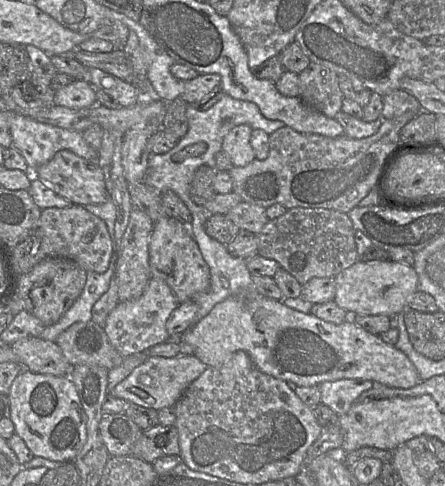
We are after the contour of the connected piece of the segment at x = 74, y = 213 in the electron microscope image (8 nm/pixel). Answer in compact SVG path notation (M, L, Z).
M72 204L65 208L45 208L37 221L43 231L43 251L46 257L68 258L86 271L104 273L110 264L113 242L106 223L83 206Z

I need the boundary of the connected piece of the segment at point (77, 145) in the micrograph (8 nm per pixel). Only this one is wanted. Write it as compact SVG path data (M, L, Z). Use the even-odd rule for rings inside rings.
M13 111L10 115L10 134L12 136L12 147L25 158L30 171L36 170L39 166L48 162L61 150L69 150L87 161L97 162L98 151L86 143L81 132L38 122L26 117L19 111Z

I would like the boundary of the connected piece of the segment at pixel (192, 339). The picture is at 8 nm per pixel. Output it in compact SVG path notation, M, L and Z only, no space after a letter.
M259 294L253 300L229 297L216 304L204 318L194 323L181 335L182 342L190 345L195 355L207 367L220 367L236 351L246 352L261 372L274 378L293 382L297 386L319 386L326 381L340 379L365 379L387 387L409 389L421 382L417 369L410 359L393 345L371 334L355 322L345 320L333 324L312 314L293 310L277 301Z

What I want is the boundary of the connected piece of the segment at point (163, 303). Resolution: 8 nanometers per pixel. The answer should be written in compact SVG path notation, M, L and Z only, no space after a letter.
M151 276L144 293L137 299L119 302L108 314L104 330L111 345L123 356L147 352L151 347L166 342L170 335L166 323L179 302L165 281Z

